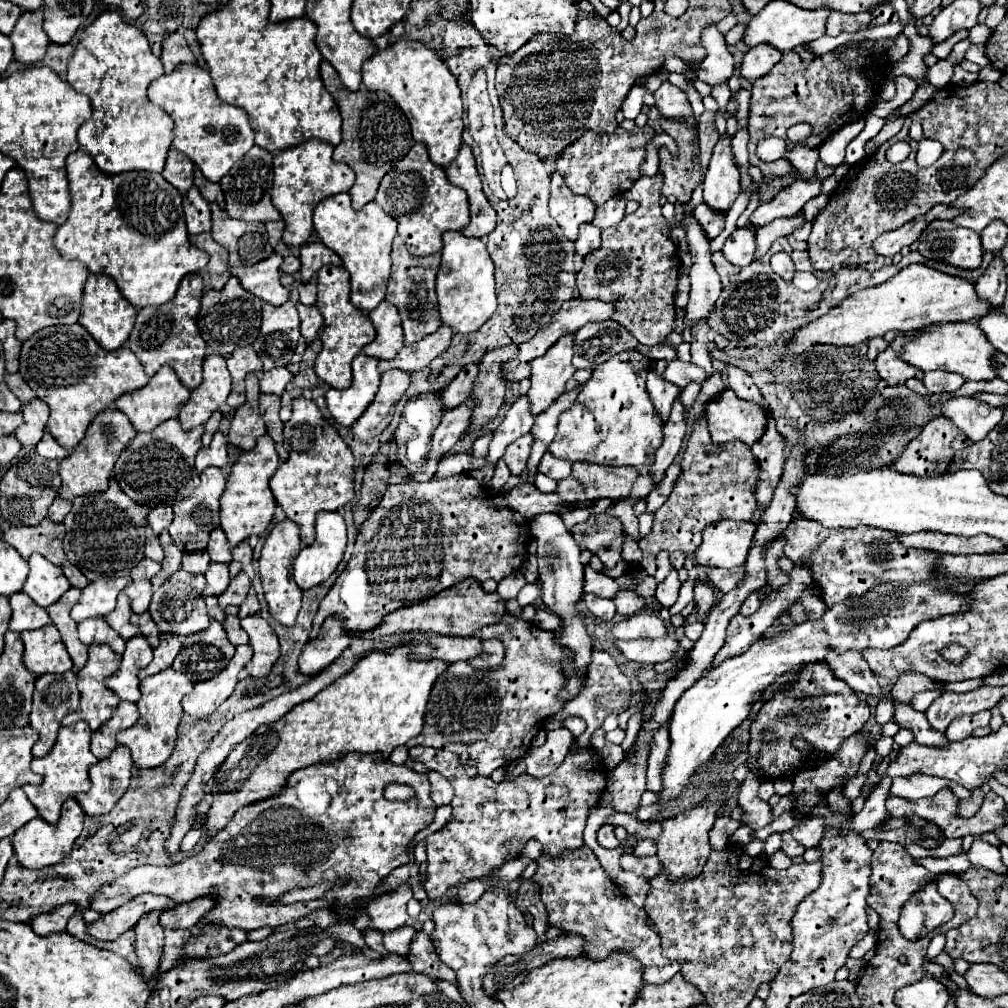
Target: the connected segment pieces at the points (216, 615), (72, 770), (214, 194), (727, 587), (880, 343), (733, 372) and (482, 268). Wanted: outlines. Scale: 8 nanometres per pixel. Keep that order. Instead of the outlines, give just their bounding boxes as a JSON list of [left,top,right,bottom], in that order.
[[206,597,224,623],[22,721,98,823],[194,169,222,205],[708,567,746,593],[868,337,888,361],[726,365,766,407],[436,231,498,335]]

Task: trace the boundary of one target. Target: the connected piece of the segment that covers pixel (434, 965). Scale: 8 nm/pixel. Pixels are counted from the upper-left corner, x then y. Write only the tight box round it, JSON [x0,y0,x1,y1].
[408,931,458,985]

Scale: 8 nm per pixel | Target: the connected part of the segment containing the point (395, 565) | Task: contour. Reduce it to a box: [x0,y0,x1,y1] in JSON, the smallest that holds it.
[312,473,529,639]

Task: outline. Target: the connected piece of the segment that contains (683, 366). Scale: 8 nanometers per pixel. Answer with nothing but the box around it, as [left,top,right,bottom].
[662,359,708,389]

